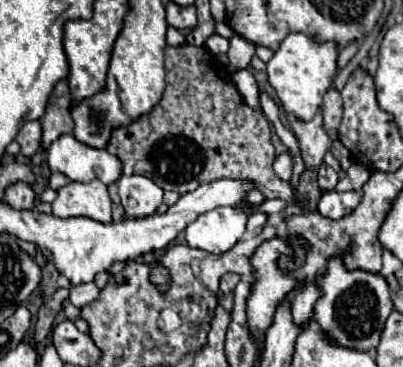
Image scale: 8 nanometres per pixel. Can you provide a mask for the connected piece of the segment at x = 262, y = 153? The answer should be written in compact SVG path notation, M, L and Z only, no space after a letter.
M167 46L165 48L165 92L159 104L149 112L139 116L127 126L113 128L111 138L105 146L105 150L113 156L117 156L123 164L123 174L141 174L153 180L163 190L175 190L179 194L187 194L197 190L205 182L215 182L223 178L231 180L249 180L255 184L259 192L263 192L265 198L279 198L287 202L287 206L297 204L299 208L307 208L307 198L299 196L291 188L289 182L283 182L273 172L273 160L275 150L271 144L271 126L269 120L249 108L235 88L231 74L227 68L217 60L215 54L211 54L205 46Z

